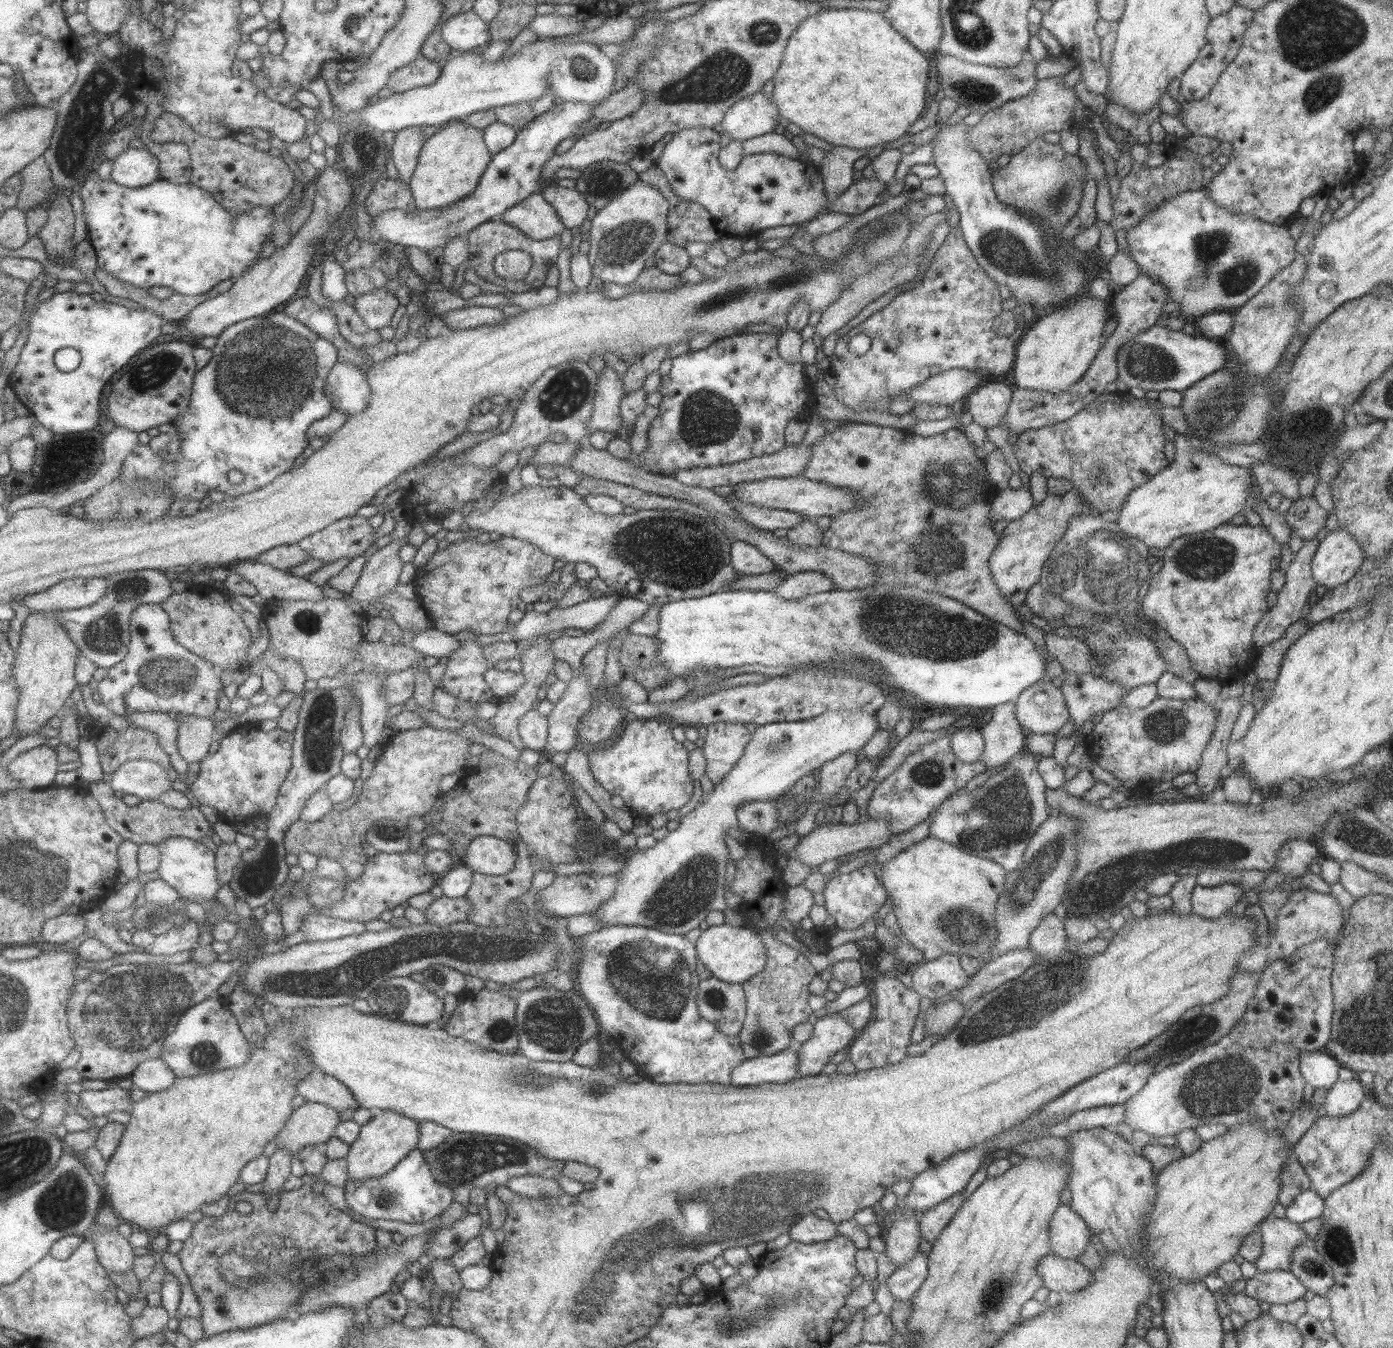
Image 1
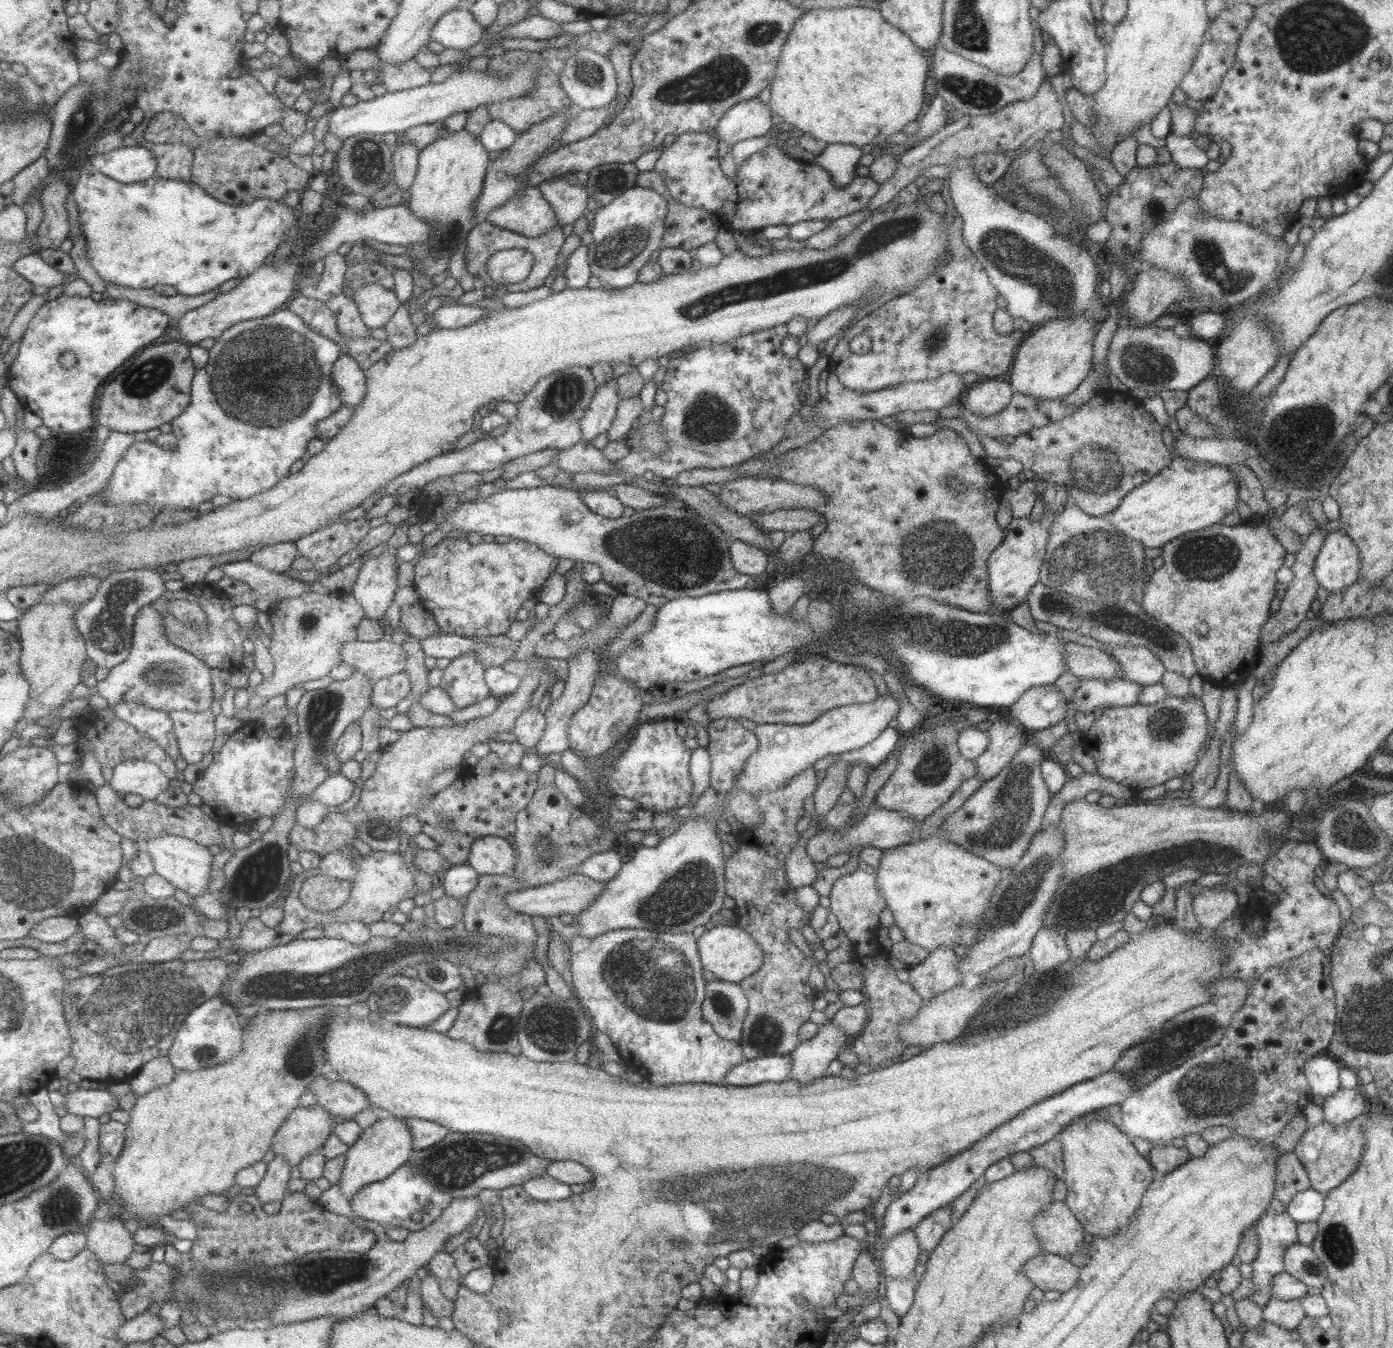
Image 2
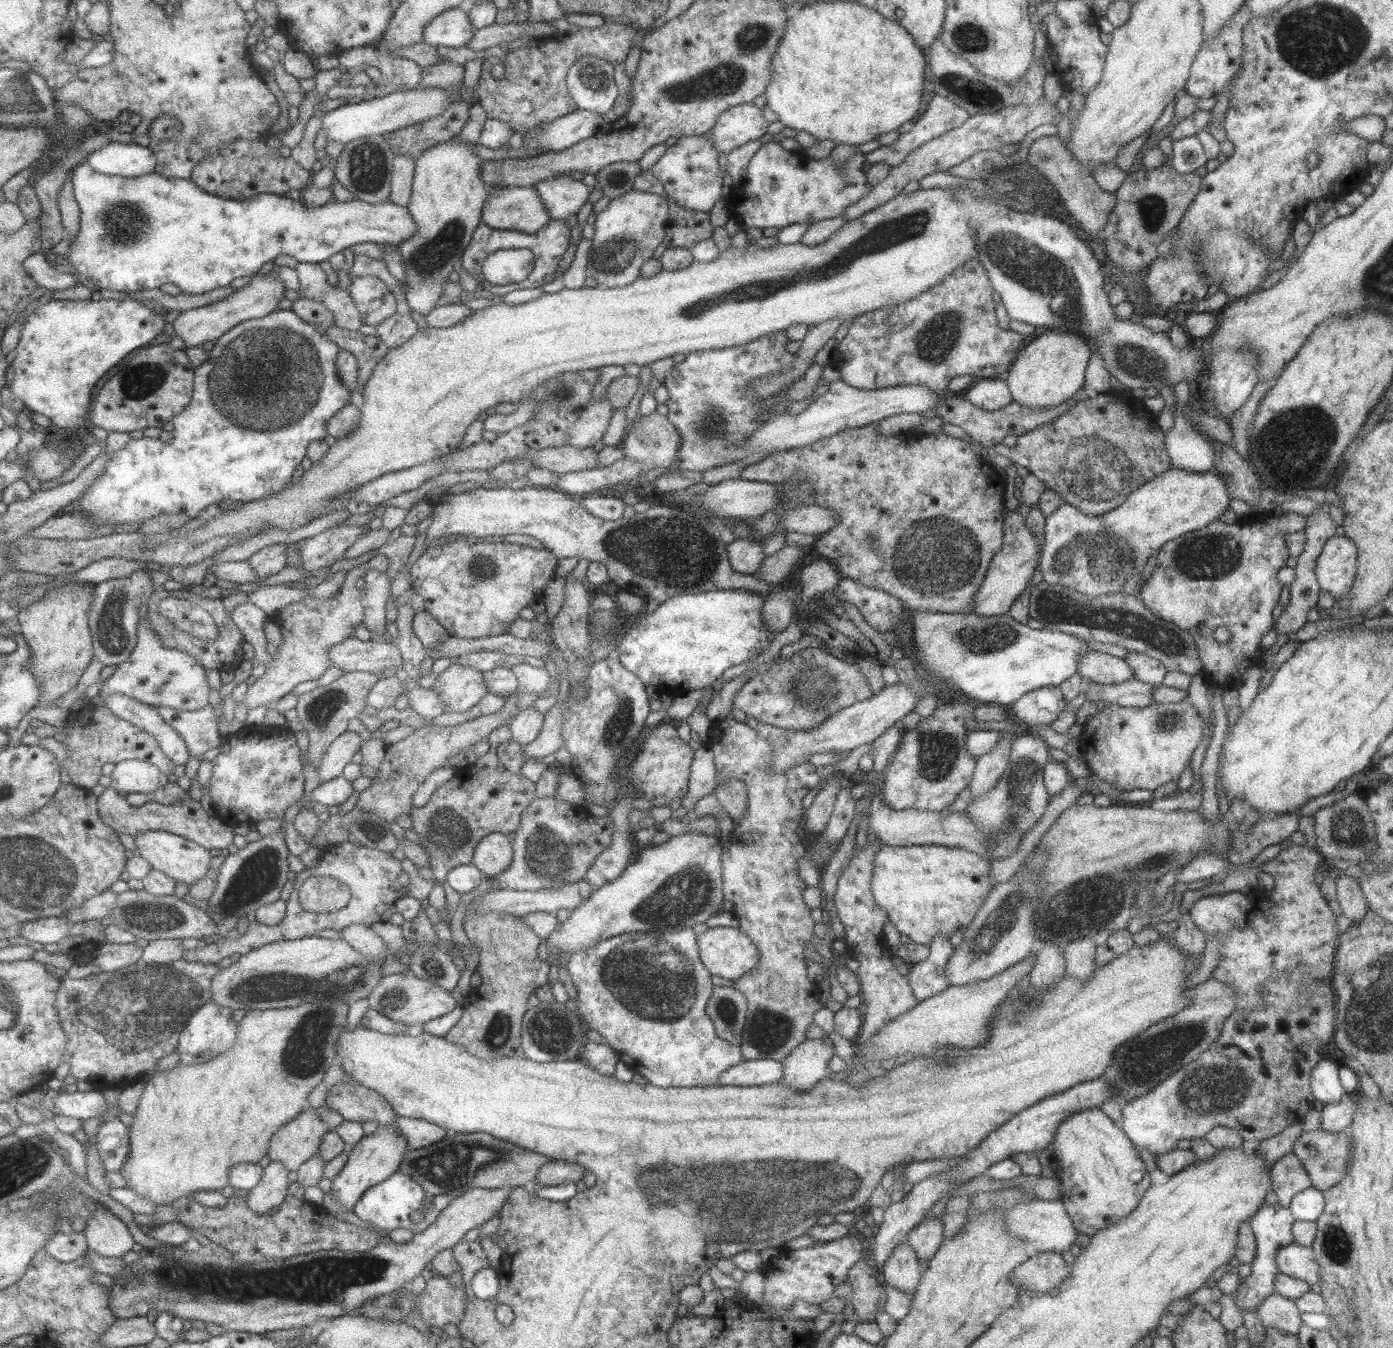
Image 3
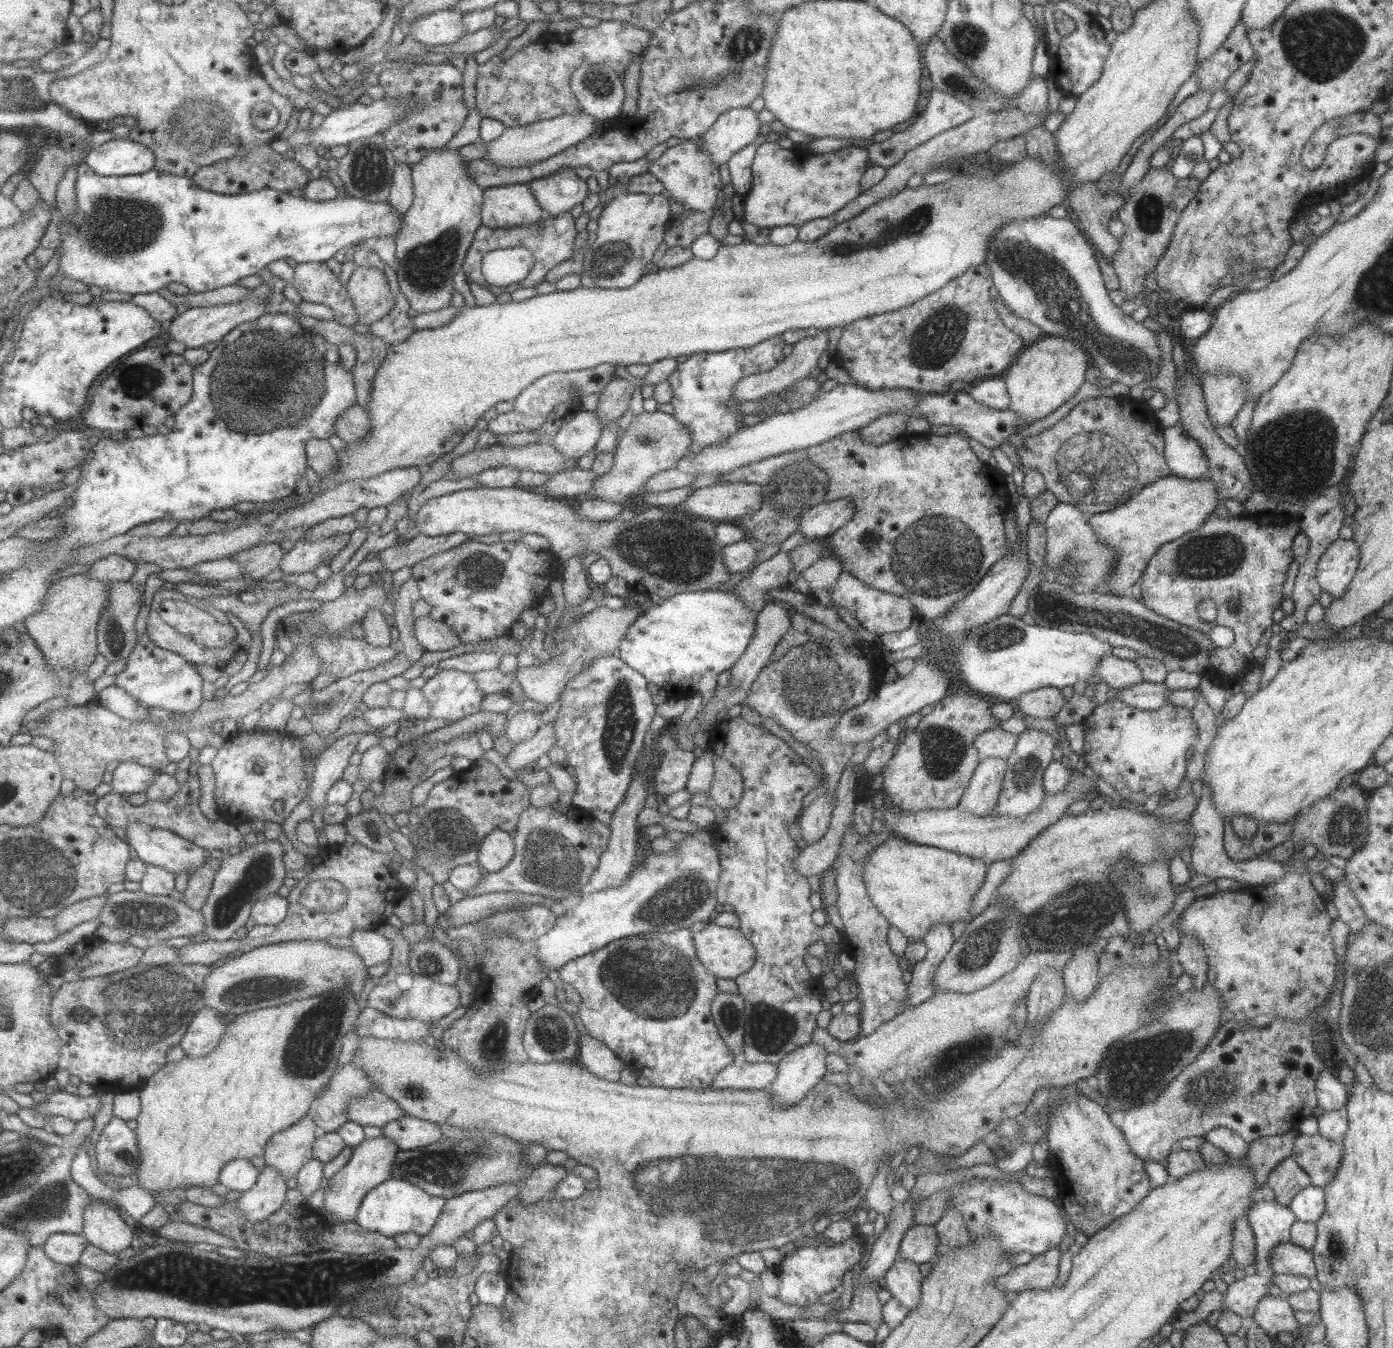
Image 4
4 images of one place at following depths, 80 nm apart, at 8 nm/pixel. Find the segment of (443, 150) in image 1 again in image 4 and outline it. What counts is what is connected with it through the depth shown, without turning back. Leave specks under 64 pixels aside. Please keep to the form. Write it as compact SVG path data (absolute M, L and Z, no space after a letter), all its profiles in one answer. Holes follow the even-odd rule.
M450 150L428 151L419 162L411 165L411 180L413 183L412 187L414 190L414 197L411 201L411 206L409 206L409 208L407 208L407 212L402 215L401 228L397 231L397 235L394 236L395 260L397 260L395 272L400 292L405 296L405 299L407 299L408 306L417 313L428 313L449 306L449 300L455 291L453 289L453 277L459 270L462 270L465 254L473 241L475 231L477 231L477 228L481 226L480 209L483 200L483 189L471 178L471 176L467 174L467 171L464 168L466 168L466 160L463 160L457 151Z

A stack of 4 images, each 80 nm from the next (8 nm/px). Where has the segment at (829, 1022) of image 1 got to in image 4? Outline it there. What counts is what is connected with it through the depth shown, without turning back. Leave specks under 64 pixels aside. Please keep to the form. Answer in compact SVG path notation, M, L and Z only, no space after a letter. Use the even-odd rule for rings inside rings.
M816 1042L803 1044L788 1052L777 1064L775 1080L769 1092L774 1107L786 1107L803 1100L827 1072L825 1047Z

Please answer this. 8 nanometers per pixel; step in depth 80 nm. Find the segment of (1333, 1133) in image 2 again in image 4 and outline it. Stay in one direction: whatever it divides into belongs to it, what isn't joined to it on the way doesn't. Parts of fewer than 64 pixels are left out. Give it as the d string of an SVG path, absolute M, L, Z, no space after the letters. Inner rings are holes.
M1297 1134L1290 1157L1309 1176L1310 1185L1323 1188L1335 1177L1335 1170L1342 1159L1342 1141L1324 1139L1321 1135Z

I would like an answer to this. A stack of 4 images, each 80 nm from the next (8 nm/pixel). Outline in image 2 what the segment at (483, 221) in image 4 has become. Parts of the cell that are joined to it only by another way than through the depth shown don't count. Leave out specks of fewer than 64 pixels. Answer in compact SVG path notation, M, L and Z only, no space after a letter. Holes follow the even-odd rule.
M537 187L518 192L489 213L486 221L527 238L542 236L559 226L555 214Z

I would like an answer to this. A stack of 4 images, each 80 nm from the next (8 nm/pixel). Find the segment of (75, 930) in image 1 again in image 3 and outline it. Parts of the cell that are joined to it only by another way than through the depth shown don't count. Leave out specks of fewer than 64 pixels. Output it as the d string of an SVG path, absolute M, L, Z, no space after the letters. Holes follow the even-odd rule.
M52 916L29 920L22 930L22 942L38 942L41 945L56 944L67 937L73 923L65 917Z

